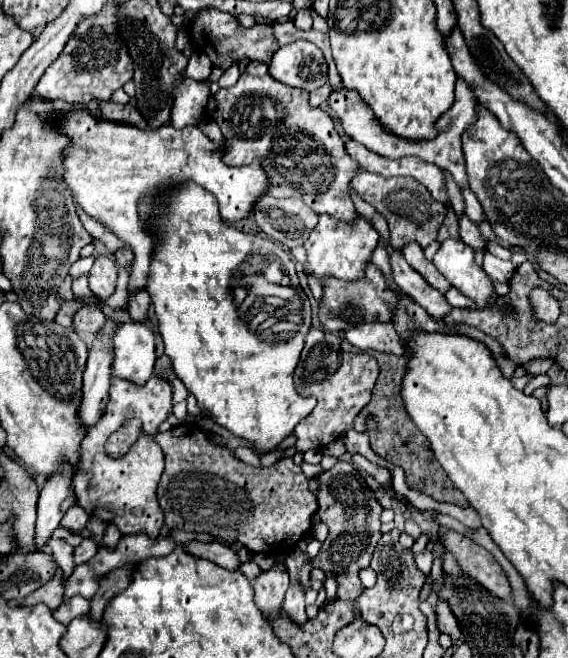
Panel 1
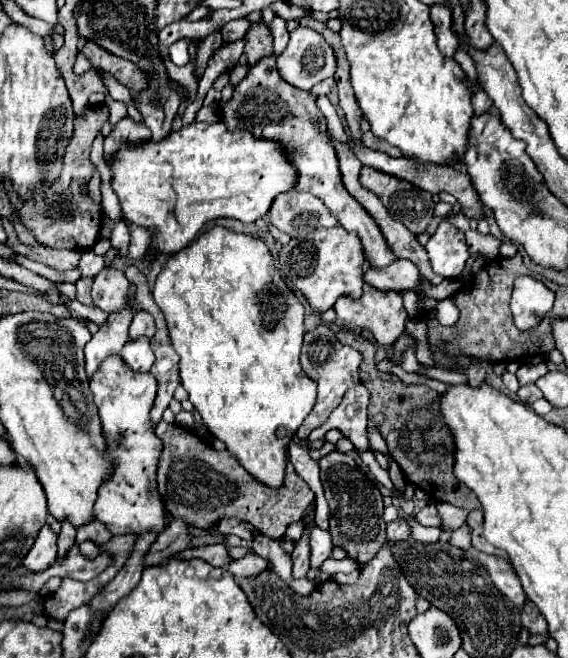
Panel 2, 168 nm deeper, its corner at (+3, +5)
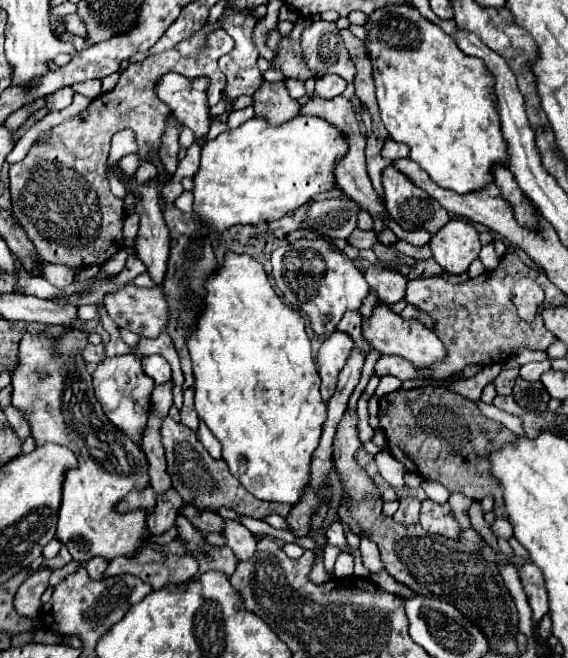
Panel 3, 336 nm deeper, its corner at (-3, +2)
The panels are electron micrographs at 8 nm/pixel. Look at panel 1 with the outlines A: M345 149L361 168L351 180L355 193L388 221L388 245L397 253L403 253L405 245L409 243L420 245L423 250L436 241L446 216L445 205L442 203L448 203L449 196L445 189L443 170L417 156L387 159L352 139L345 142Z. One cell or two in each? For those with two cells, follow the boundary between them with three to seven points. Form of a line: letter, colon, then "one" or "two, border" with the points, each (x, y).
A: two, border (361, 169), (364, 168), (387, 177), (397, 175), (412, 177), (441, 203)

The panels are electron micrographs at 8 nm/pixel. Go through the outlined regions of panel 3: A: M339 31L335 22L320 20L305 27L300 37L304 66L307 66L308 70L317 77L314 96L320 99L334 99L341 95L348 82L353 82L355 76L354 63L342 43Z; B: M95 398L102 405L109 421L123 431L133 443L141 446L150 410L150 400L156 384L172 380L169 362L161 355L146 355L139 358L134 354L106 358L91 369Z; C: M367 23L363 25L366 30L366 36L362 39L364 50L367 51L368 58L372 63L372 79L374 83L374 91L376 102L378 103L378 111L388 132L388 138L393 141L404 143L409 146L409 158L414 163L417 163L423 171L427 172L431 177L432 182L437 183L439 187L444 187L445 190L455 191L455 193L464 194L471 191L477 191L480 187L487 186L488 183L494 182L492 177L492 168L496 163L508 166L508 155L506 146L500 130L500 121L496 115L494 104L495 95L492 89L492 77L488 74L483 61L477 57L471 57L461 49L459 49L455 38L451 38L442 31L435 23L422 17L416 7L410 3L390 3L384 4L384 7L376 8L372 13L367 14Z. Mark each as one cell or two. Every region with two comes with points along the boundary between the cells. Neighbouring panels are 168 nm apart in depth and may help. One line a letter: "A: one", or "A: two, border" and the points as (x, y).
A: two, border (317, 77), (326, 73), (334, 73), (341, 76), (347, 82)
B: two, border (140, 358), (142, 369), (156, 383)
C: one

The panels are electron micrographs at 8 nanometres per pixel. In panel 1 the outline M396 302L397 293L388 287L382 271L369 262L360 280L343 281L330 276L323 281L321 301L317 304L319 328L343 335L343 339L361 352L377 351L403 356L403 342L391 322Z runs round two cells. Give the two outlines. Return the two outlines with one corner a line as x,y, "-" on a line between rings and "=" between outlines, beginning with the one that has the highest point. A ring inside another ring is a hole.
369,262
360,280
343,281
330,276
323,281
321,301
317,304
319,328
344,335
348,330
365,324
391,322
396,302
397,293
388,287
382,271
374,263
=
374,322
348,330
343,339
361,352
377,351
403,356
403,342
394,329
392,322

